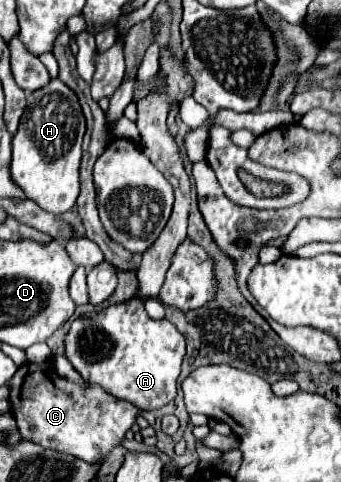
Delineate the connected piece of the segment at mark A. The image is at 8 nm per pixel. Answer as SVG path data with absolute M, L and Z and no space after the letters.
M138 299L112 305L88 317L78 317L66 335L66 357L70 359L74 369L86 381L100 383L108 393L116 395L118 399L128 399L142 411L160 409L176 397L176 379L180 375L180 365L184 361L184 355L186 355L186 345L180 331L168 319L162 321L150 319L146 315L144 303L140 303Z

